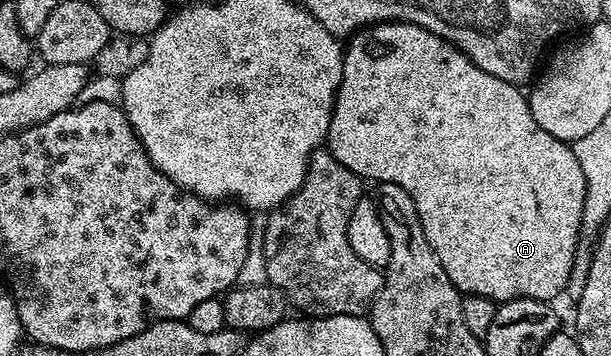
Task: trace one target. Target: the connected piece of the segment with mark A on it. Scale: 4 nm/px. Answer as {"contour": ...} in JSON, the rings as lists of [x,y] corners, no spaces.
{"contour":[[[380,22],[374,25],[373,32],[379,35],[379,40],[371,40],[367,44],[368,33],[360,30],[350,37],[349,47],[343,53],[343,77],[335,94],[335,109],[331,111],[325,141],[326,151],[331,152],[333,158],[341,162],[341,166],[353,170],[353,174],[360,178],[375,180],[374,182],[379,184],[396,184],[409,194],[409,198],[413,198],[413,206],[417,206],[425,238],[429,238],[433,254],[437,254],[441,266],[445,266],[445,274],[449,274],[453,286],[459,289],[460,293],[489,298],[496,302],[554,301],[554,296],[558,292],[562,293],[569,282],[569,270],[573,270],[575,251],[583,227],[585,174],[581,174],[581,162],[577,162],[574,147],[568,141],[553,138],[553,134],[537,126],[528,97],[524,93],[522,96],[519,93],[522,91],[516,85],[501,78],[493,78],[493,74],[485,74],[485,70],[481,70],[481,66],[472,62],[460,48],[453,47],[449,41],[441,39],[437,34],[425,30],[419,24],[398,22]]]}

